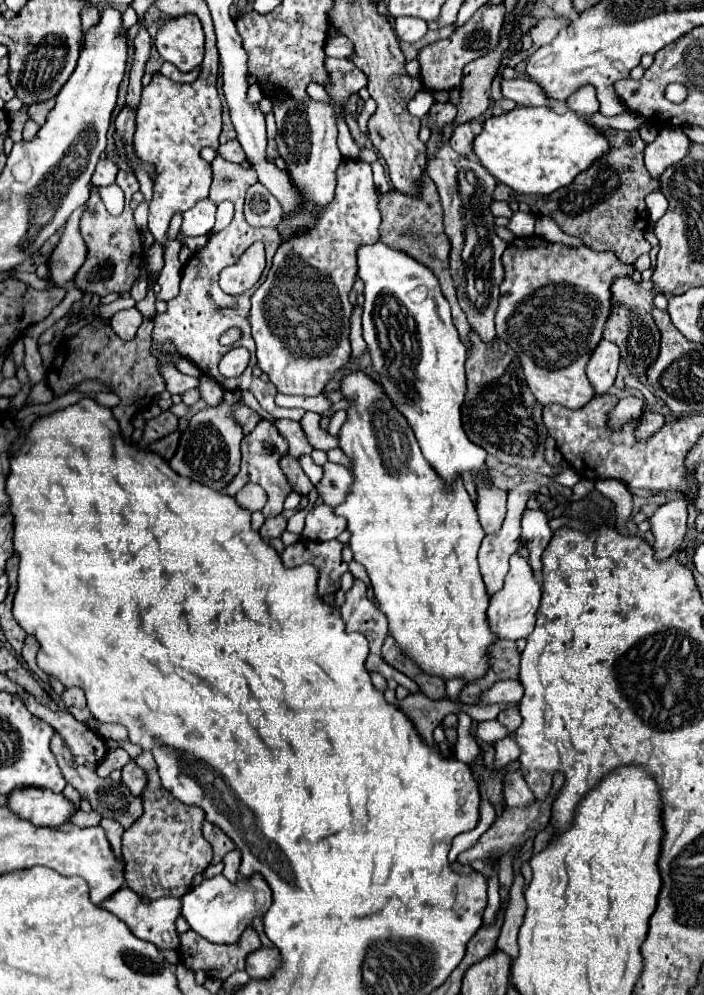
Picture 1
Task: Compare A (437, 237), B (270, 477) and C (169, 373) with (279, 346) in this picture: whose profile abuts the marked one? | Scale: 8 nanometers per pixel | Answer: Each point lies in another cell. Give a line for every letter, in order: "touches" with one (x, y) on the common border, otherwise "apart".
A: touches (380, 217)
B: apart
C: apart

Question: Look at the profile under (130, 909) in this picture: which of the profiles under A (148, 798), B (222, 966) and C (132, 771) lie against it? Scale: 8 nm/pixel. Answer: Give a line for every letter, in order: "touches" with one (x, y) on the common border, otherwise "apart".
A: touches (133, 890)
B: touches (179, 942)
C: apart

